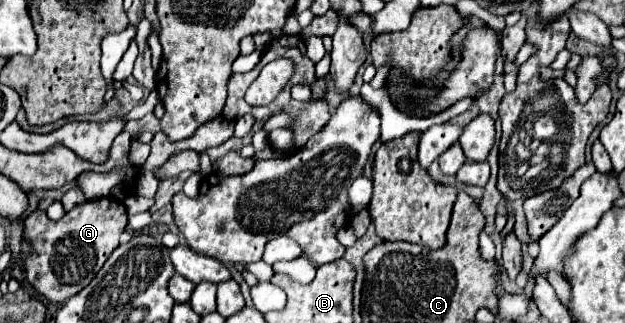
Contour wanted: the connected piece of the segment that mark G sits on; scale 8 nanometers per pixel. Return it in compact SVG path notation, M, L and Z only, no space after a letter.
M107 196L101 200L89 200L83 202L79 206L75 206L73 210L69 210L61 220L49 220L45 210L35 210L25 218L25 238L33 244L33 254L29 258L25 258L25 272L27 272L27 280L51 302L65 302L71 296L75 296L77 292L81 292L91 280L93 276L101 270L101 266L105 264L105 260L109 258L109 254L119 246L119 238L123 234L127 226L127 210L123 206L123 202Z

